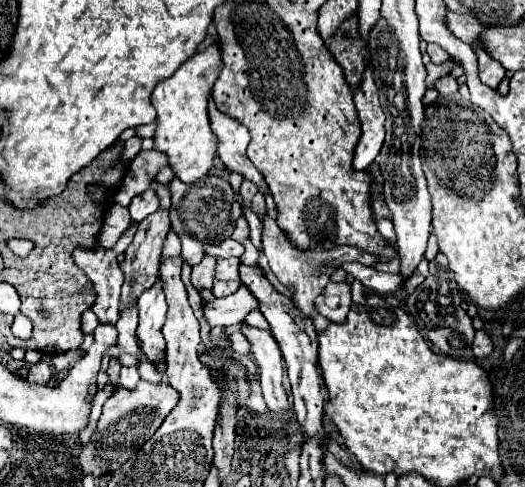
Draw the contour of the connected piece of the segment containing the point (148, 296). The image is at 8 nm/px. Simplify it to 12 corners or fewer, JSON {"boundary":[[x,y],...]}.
{"boundary":[[163,283],[139,297],[137,335],[155,363],[165,351],[161,327],[167,301]]}

